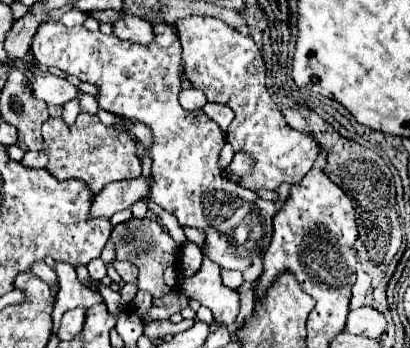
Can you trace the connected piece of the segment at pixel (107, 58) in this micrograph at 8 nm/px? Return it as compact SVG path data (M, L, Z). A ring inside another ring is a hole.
M47 20L33 36L31 52L39 66L55 66L83 82L99 86L99 106L123 118L145 122L153 130L153 170L155 184L149 200L175 214L181 226L205 230L203 254L221 268L245 270L255 254L263 254L271 242L271 224L277 214L275 202L259 198L253 190L243 188L219 168L219 154L227 142L225 132L203 110L187 112L181 108L177 94L181 90L181 44L177 32L169 24L155 24L155 42L149 48L131 44L113 34L91 32L85 26L67 28L61 22ZM255 212L263 226L259 240L243 244L233 238L237 224L245 214Z

